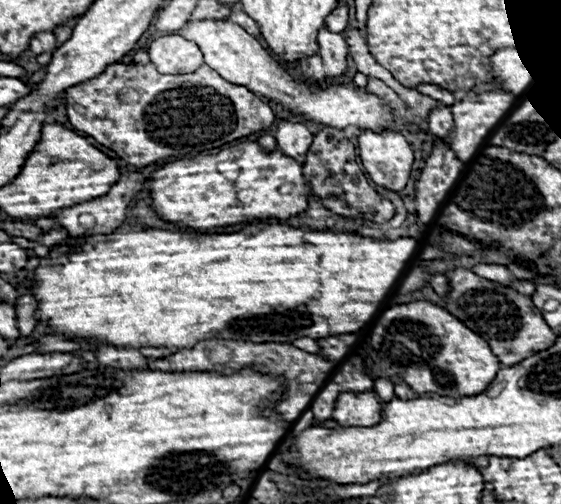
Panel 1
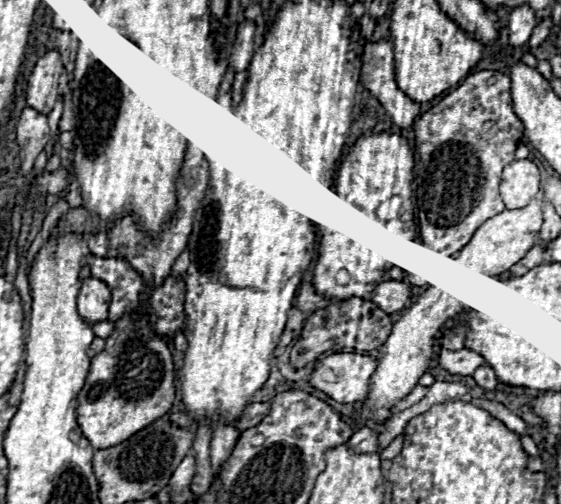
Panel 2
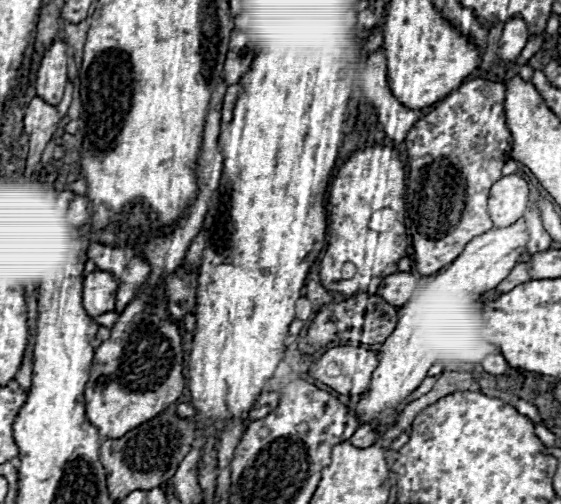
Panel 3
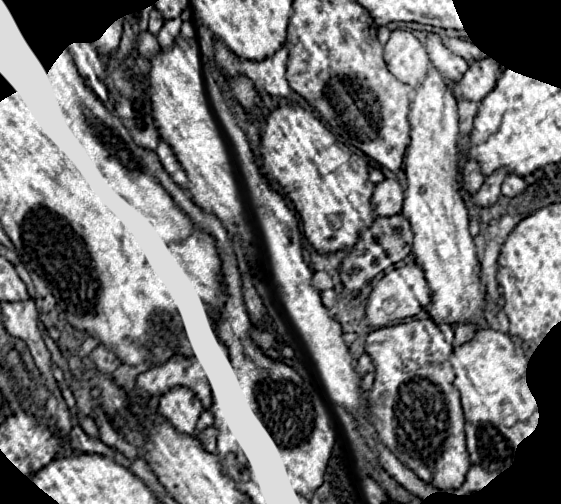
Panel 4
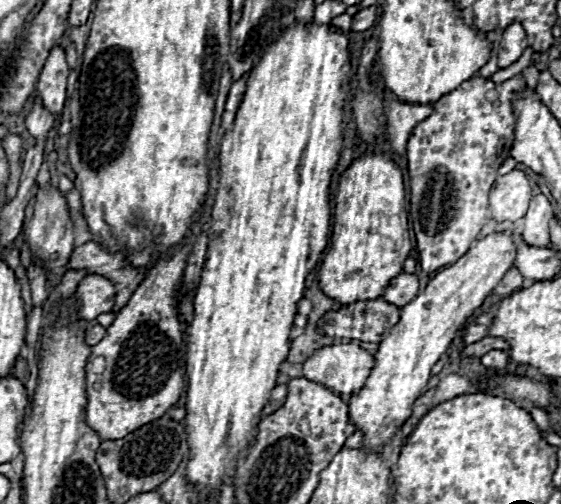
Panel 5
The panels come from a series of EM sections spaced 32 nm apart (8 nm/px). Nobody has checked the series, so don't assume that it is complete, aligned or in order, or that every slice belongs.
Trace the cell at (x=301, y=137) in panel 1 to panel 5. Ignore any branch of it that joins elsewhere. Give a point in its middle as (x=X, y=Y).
(x=400, y=292)

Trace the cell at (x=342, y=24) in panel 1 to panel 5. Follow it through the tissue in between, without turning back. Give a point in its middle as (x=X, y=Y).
(x=498, y=359)

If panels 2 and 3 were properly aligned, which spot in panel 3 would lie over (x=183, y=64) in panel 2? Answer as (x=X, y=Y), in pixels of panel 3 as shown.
(x=172, y=79)

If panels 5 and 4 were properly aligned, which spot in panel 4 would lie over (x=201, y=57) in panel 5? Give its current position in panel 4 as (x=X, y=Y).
(x=110, y=154)

